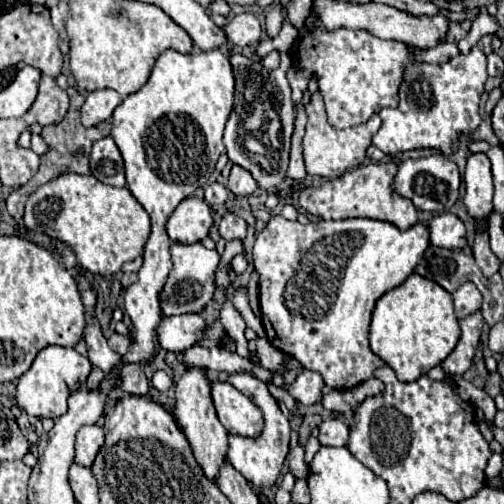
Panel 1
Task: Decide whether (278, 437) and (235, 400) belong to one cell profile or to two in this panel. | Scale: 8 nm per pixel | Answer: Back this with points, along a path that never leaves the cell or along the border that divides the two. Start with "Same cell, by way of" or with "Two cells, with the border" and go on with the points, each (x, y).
Two cells, with the border (226, 382), (236, 387), (241, 393), (248, 395), (253, 400), (253, 403), (259, 406), (265, 418), (263, 432), (258, 439), (233, 435)

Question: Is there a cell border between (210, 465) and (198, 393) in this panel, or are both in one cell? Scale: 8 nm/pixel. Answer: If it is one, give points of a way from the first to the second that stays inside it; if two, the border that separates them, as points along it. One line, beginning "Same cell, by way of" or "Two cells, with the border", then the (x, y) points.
Same cell, by way of (194, 429)

